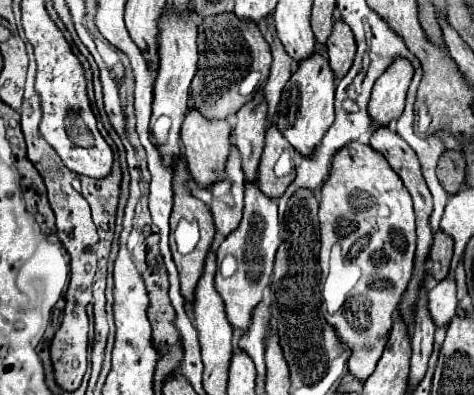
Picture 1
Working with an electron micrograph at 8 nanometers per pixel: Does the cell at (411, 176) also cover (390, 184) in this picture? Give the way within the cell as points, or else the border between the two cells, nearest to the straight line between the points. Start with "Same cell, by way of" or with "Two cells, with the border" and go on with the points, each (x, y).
Two cells, with the border (370, 145), (381, 154), (381, 157), (386, 158), (392, 170), (400, 176), (406, 190), (410, 193), (413, 200), (415, 229), (417, 233)

